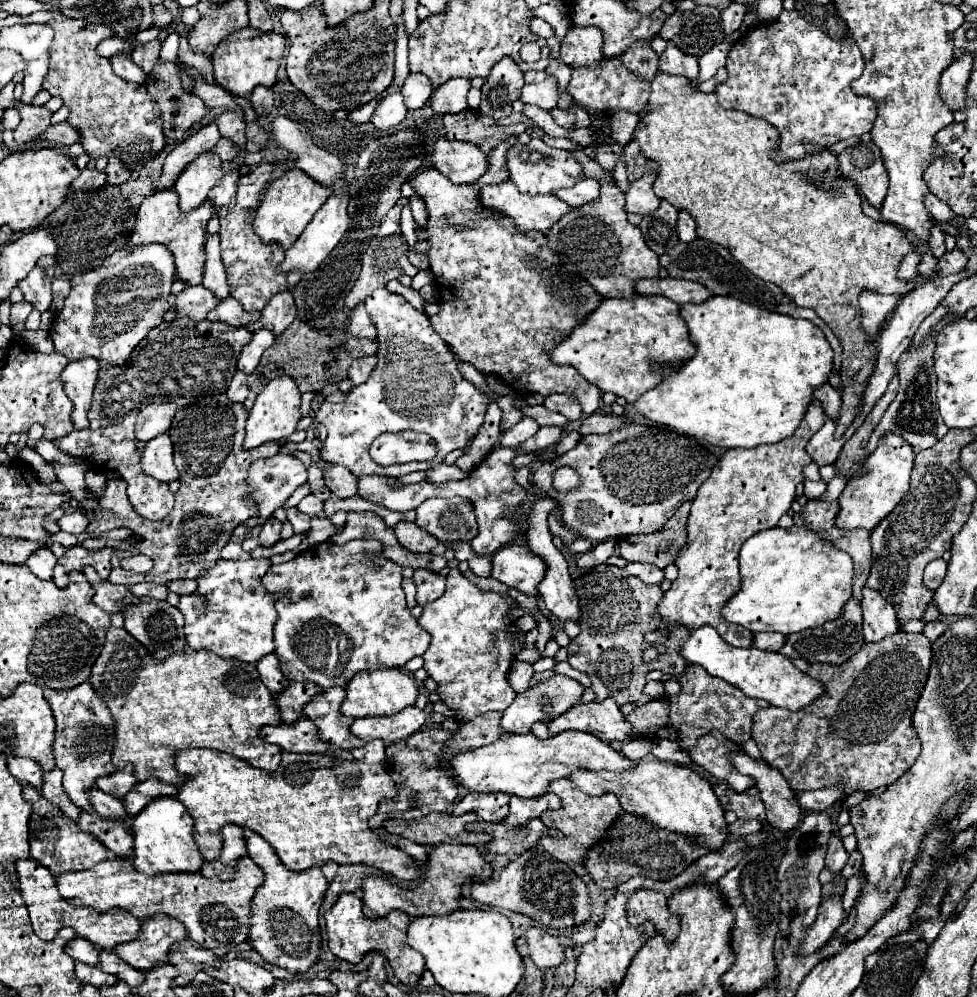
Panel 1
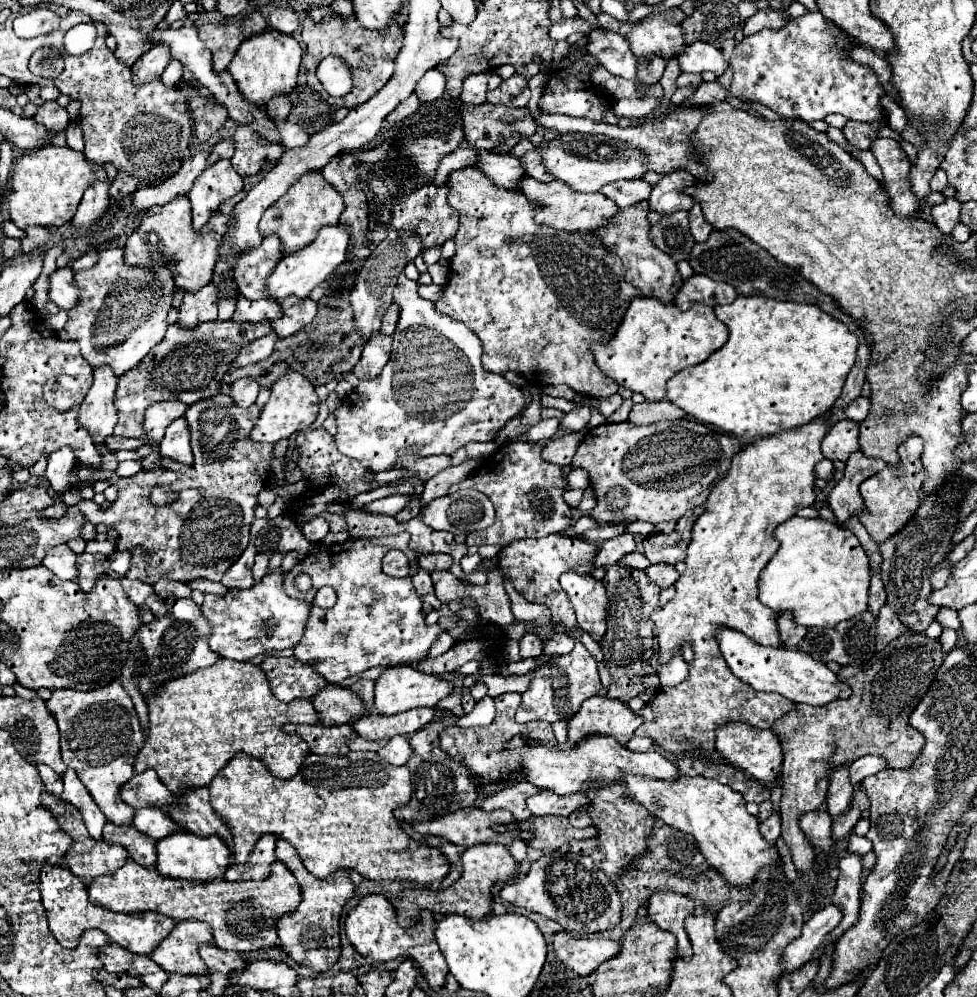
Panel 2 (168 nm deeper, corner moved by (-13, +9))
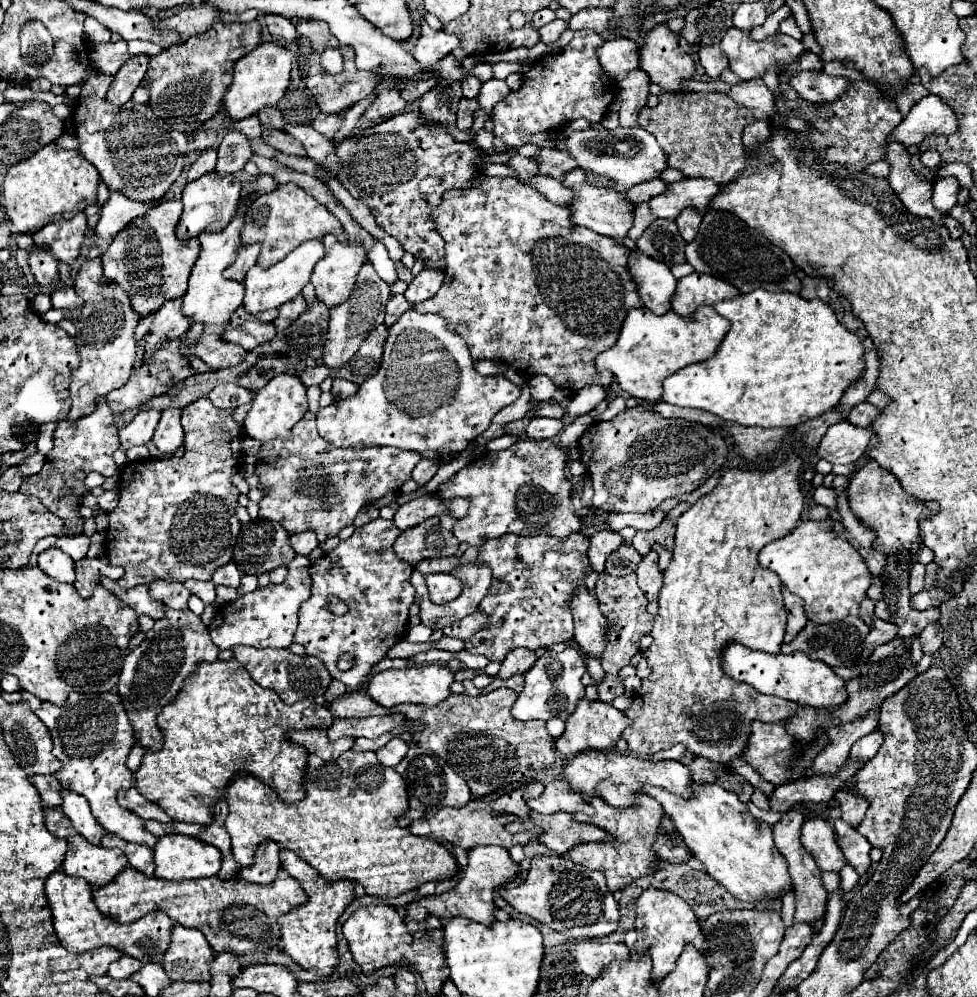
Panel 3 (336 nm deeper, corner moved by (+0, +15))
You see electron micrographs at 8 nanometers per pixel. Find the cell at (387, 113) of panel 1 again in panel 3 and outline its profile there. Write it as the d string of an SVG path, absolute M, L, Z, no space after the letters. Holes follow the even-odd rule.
M381 89L377 93L377 99L365 111L365 117L381 119L381 117L391 117L391 115L403 113L405 109L407 109L407 103L401 99L399 89Z

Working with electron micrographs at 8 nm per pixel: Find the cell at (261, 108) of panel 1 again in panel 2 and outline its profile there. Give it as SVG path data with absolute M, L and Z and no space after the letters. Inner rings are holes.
M280 95L278 99L270 99L270 103L266 103L268 115L272 121L286 121L288 113L290 113L290 99L288 95Z

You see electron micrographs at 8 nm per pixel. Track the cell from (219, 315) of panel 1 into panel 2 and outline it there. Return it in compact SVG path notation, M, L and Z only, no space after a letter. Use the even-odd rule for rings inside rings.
M238 297L234 321L248 321L248 323L260 323L260 321L272 321L282 317L282 309L276 303L270 303L268 299L262 301L250 301L246 297Z

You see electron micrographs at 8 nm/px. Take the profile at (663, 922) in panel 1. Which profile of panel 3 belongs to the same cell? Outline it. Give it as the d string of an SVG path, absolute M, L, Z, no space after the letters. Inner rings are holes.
M647 889L645 893L641 893L641 897L637 899L635 931L637 931L635 951L637 953L649 951L649 955L653 959L653 973L651 973L653 981L661 981L667 973L671 973L675 969L675 961L681 955L685 943L693 943L699 951L707 949L705 937L699 929L695 913L681 897L677 897L675 893L669 893L669 891Z

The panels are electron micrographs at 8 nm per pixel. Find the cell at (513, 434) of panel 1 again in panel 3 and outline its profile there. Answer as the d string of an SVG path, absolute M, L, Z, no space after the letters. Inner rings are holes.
M533 417L525 437L529 439L551 439L555 435L559 435L559 431L563 429L563 421L561 419L549 419L549 417Z

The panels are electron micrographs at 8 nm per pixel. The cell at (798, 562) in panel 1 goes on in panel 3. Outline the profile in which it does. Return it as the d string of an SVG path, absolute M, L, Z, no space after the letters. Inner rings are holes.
M801 520L783 539L765 545L759 553L759 565L777 573L781 583L805 603L805 615L817 623L833 623L847 615L857 615L859 603L871 585L871 573L861 555L841 539L841 522Z

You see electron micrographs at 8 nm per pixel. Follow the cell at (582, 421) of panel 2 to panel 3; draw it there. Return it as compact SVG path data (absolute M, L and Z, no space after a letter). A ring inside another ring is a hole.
M587 385L575 393L575 397L567 403L565 413L569 417L581 417L597 407L597 403L607 395L607 389L601 385Z

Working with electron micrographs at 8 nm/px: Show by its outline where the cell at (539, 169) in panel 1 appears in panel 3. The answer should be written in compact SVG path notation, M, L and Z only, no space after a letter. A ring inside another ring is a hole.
M617 127L613 131L609 129L573 131L563 141L565 141L565 151L577 161L577 167L585 173L585 179L591 185L601 185L599 179L605 177L613 181L613 189L625 191L641 181L659 177L659 173L667 167L667 159L659 143L649 131L641 127L633 127L633 129Z

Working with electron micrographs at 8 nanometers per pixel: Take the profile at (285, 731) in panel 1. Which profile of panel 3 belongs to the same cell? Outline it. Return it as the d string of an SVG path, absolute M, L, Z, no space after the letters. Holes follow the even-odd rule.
M291 729L289 733L285 733L285 737L291 743L299 743L303 745L309 753L321 757L321 759L337 759L345 749L349 749L345 745L345 741L335 741L331 743L327 737L327 729L303 729L303 731L295 731Z

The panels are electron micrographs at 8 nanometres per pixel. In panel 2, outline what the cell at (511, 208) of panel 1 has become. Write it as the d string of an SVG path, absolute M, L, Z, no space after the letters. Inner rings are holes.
M522 179L522 193L532 199L534 203L540 205L538 213L536 213L536 223L554 227L554 229L562 229L562 231L594 231L598 227L604 227L620 209L618 205L608 199L602 193L578 193L574 189L570 189L568 183L562 181L552 181L552 183L538 183L536 179Z

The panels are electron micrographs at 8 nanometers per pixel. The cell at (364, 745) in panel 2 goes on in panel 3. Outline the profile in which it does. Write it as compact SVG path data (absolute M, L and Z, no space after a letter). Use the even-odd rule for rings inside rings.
M385 733L385 735L381 735L379 739L375 737L375 739L355 739L355 745L353 745L353 749L355 751L375 751L377 747L381 749L387 741L389 741L389 737L393 737L391 733Z

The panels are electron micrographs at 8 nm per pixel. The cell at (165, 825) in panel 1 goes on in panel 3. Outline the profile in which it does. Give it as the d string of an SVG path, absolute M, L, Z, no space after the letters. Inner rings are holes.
M187 835L159 837L153 853L155 877L167 881L201 879L217 875L221 869L219 849Z

